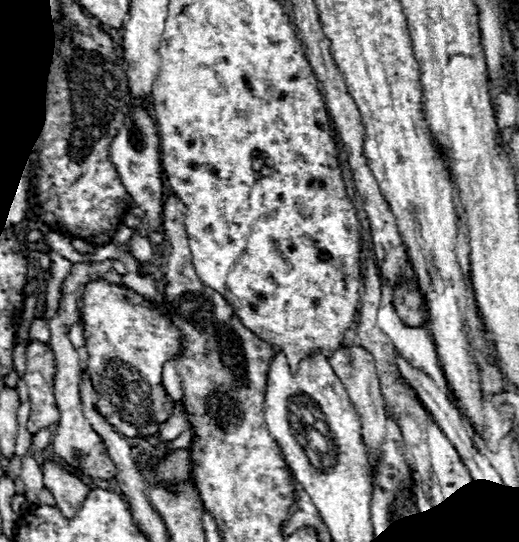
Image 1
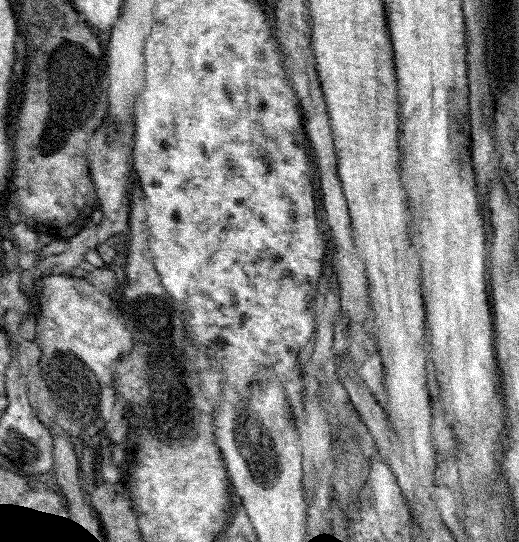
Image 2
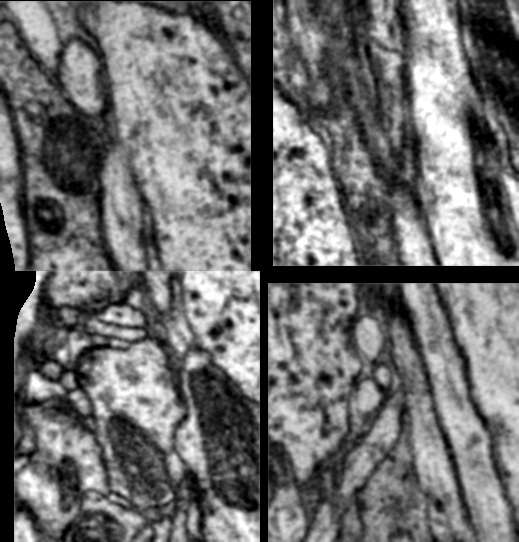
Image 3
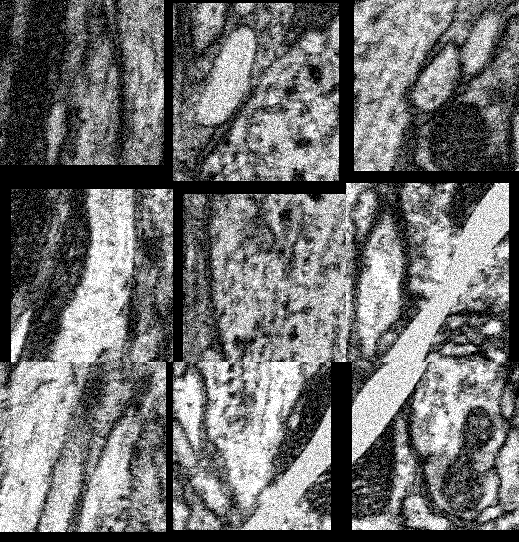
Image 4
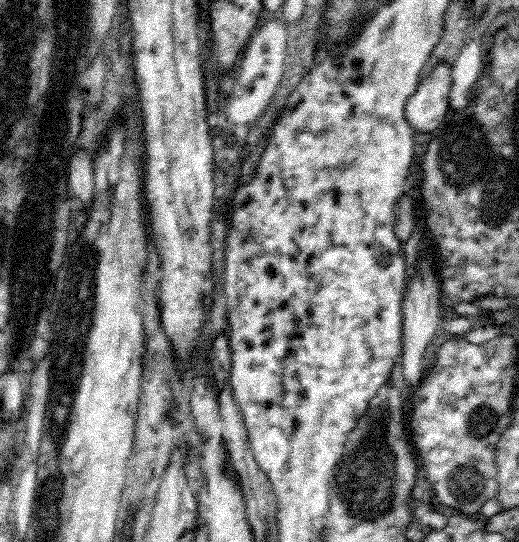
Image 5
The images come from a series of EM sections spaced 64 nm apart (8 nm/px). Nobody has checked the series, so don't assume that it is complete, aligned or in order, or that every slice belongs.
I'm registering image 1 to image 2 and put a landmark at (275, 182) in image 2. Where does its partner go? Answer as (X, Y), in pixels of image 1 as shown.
(302, 167)

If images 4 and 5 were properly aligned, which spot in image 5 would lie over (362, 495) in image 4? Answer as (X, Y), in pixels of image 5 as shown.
(371, 500)

